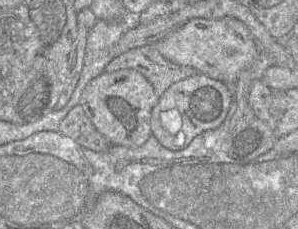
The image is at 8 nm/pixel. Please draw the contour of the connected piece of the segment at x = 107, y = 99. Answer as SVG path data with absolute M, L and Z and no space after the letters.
M125 69L104 72L93 79L83 91L78 105L111 146L138 148L151 136L150 118L158 101L152 85L141 73Z

